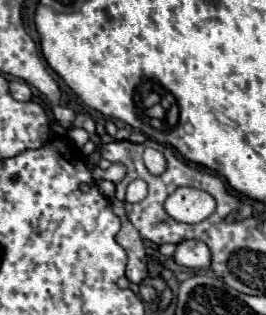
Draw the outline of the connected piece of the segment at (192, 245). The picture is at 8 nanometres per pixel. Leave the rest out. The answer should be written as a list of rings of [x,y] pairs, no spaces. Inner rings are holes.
[[[184,240],[174,252],[174,260],[180,266],[188,268],[208,268],[210,266],[210,248],[200,240]]]

